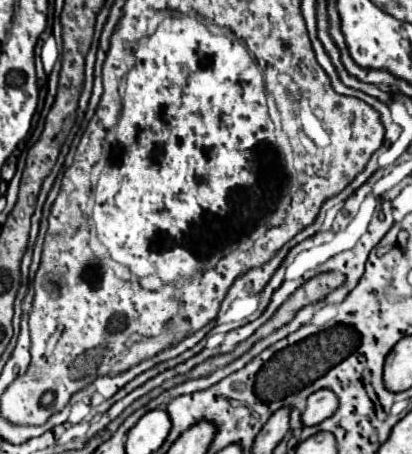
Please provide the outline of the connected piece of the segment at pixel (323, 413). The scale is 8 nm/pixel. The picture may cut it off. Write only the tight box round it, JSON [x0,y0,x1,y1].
[302,390,338,426]

